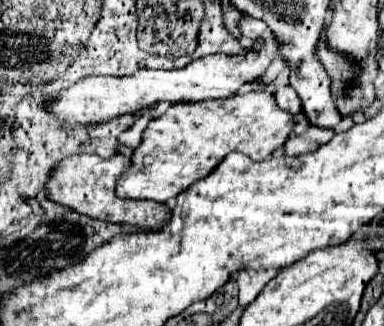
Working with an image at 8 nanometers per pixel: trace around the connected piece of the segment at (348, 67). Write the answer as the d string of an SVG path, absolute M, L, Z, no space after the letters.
M324 41L318 43L316 55L332 79L332 95L336 99L348 97L348 89L354 85L360 65L350 55L330 49Z

